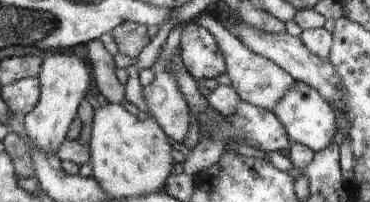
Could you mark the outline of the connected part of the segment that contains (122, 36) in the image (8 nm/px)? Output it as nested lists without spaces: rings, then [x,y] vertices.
[[[131,21],[122,22],[111,31],[118,51],[128,57],[137,58],[152,38],[145,25]]]

